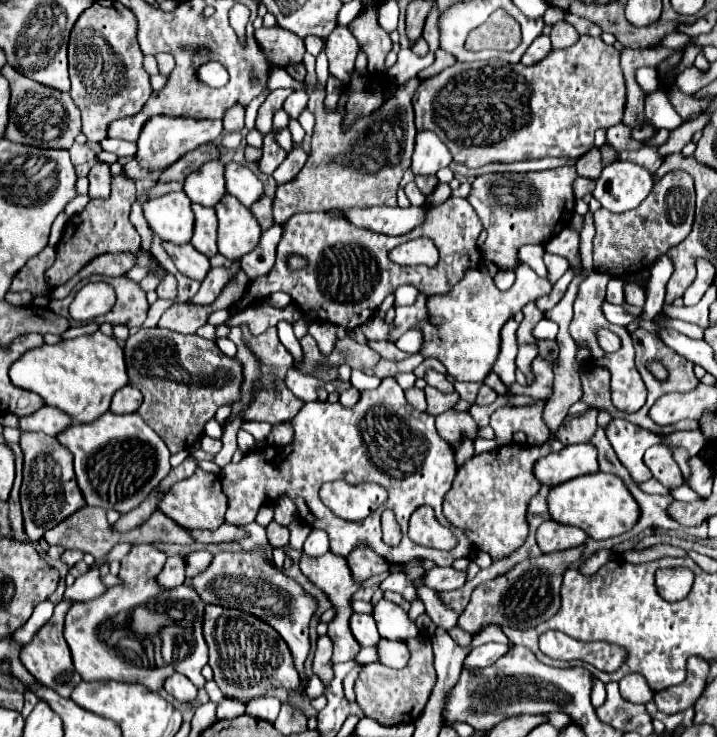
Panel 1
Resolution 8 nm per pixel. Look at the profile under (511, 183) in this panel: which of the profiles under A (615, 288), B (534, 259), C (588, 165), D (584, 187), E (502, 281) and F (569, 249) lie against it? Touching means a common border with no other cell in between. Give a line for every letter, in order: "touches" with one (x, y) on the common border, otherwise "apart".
A: apart
B: touches (517, 254)
C: touches (576, 170)
D: touches (572, 187)
E: touches (506, 270)
F: touches (556, 233)

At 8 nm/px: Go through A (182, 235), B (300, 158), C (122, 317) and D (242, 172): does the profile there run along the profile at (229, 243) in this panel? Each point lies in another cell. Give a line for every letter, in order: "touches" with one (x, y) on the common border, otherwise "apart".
A: apart
B: apart
C: apart
D: touches (238, 199)

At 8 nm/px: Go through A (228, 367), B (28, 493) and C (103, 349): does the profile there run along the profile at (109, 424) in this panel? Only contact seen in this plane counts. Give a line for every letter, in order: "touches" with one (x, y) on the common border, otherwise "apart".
A: touches (154, 431)
B: touches (73, 469)
C: touches (93, 420)

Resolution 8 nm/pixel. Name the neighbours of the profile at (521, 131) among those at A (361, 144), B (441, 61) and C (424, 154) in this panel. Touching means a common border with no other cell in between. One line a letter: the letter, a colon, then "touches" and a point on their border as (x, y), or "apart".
A: touches (413, 107)
B: touches (439, 72)
C: touches (439, 139)

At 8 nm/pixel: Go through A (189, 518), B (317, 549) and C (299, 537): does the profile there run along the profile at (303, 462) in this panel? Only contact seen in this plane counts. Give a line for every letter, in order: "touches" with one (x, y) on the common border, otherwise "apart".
A: touches (225, 497)
B: touches (327, 535)
C: touches (305, 522)

